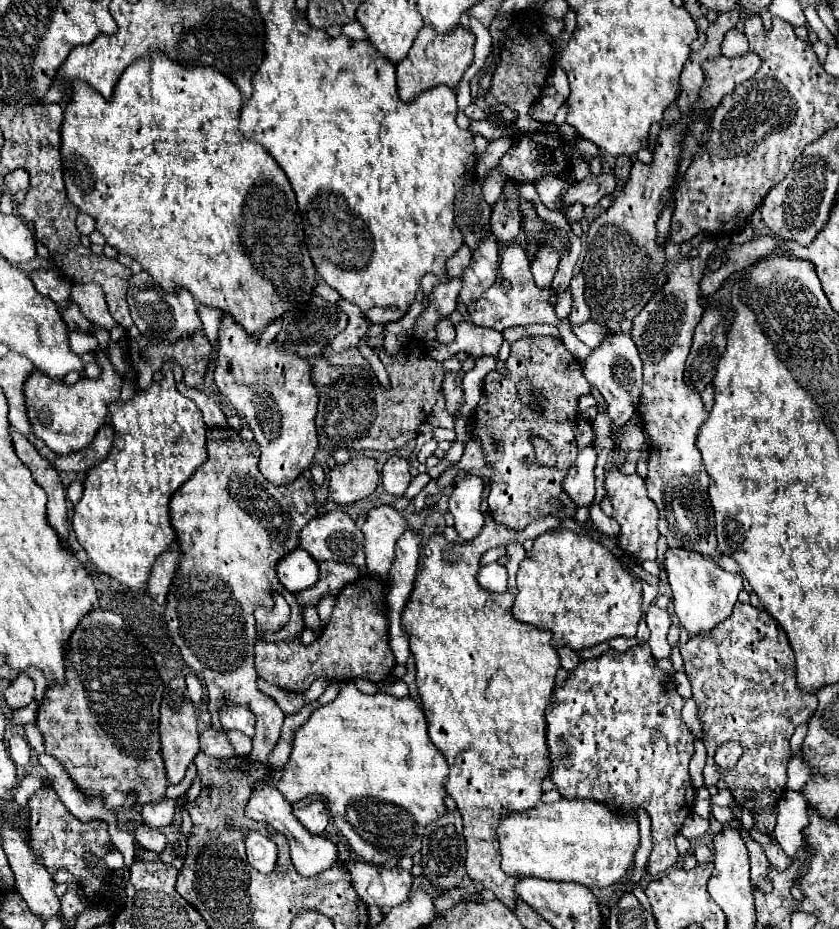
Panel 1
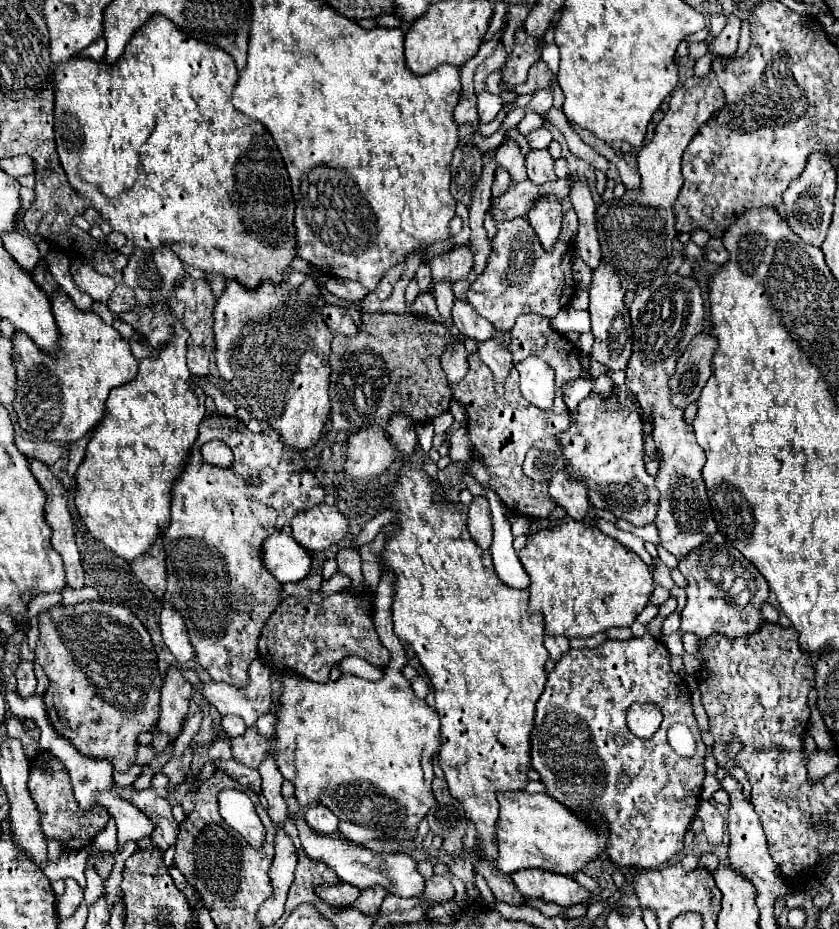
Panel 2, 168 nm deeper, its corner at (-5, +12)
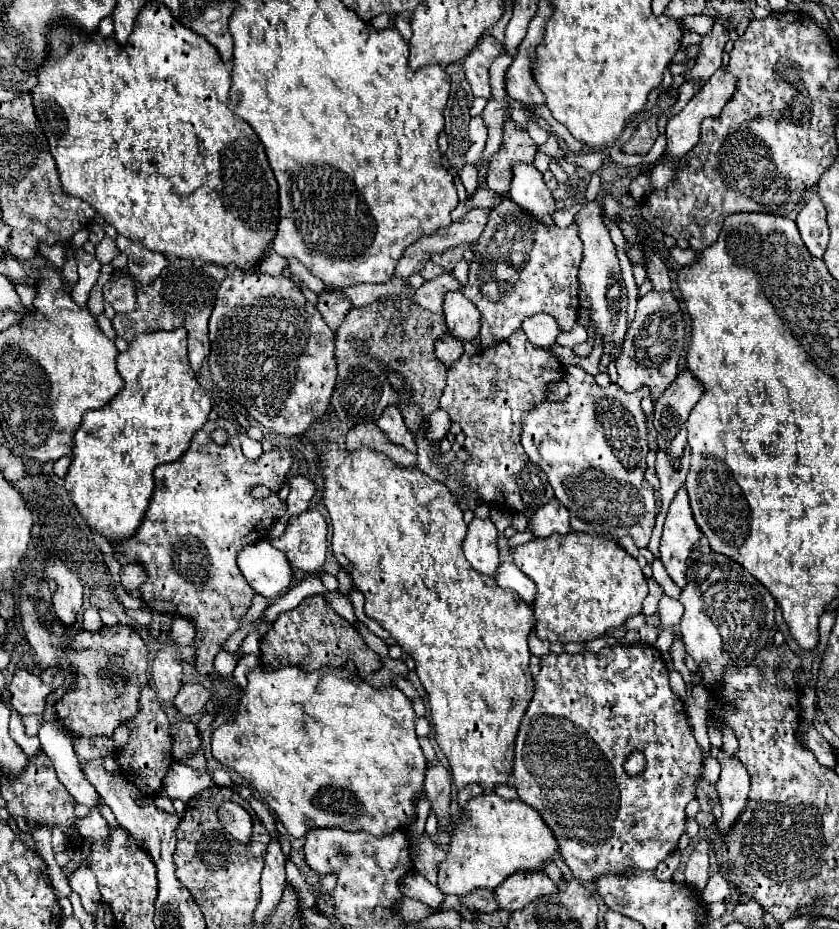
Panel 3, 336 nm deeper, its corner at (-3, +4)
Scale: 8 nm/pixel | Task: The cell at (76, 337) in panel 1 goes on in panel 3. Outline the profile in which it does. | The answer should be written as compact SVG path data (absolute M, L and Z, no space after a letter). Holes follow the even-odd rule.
M81 247L76 249L75 258L78 266L79 281L76 283L76 287L70 291L70 297L74 299L74 303L78 307L84 307L86 301L88 301L90 289L98 281L102 265L95 255L86 253Z

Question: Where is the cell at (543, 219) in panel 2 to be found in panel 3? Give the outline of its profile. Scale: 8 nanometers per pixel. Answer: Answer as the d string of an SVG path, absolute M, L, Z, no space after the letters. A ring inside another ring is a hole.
M520 163L514 167L508 195L520 209L536 217L536 221L542 221L546 227L554 227L552 215L556 213L556 201L542 179L542 173L534 165Z

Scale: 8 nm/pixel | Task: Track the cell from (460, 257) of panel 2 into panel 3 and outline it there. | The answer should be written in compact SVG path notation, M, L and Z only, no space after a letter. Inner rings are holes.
M458 245L458 247L450 249L450 251L444 251L444 253L440 253L440 255L434 255L432 261L434 261L436 265L440 265L446 273L452 273L454 267L456 267L456 263L462 261L462 253L464 253L466 247L470 247L470 245Z

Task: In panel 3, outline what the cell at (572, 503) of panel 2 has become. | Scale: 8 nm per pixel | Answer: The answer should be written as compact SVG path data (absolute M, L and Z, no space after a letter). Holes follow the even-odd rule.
M550 499L532 515L532 519L528 521L528 529L536 537L548 537L552 533L570 533L570 511L564 505L558 505L556 499Z

